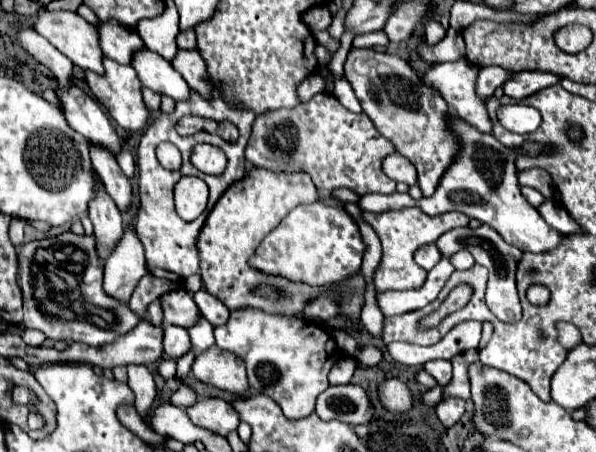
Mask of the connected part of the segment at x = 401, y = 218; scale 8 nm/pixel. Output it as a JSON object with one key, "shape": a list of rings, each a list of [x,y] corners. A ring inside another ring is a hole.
{"shape":[[[405,207],[397,211],[385,211],[385,213],[363,213],[361,217],[375,229],[375,233],[381,237],[381,243],[383,243],[383,257],[373,277],[377,293],[388,290],[419,289],[425,283],[427,273],[413,261],[413,253],[421,245],[437,241],[437,237],[443,235],[445,231],[451,231],[453,227],[461,227],[469,223],[469,217],[457,211],[431,217],[423,213],[419,207]]]}

